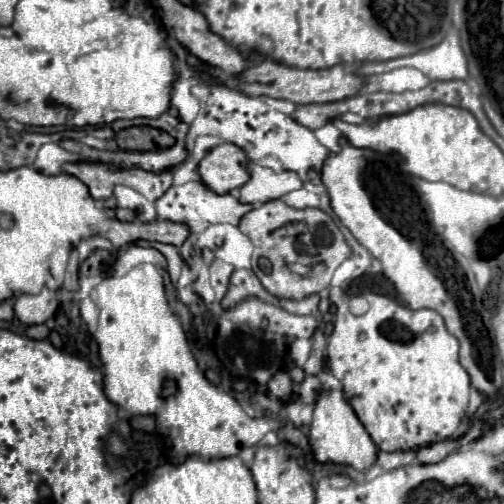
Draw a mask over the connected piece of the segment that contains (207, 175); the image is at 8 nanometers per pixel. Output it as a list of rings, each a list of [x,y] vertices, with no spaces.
[[[222,143],[208,151],[206,157],[198,163],[200,181],[218,195],[230,193],[250,179],[246,165],[248,157],[246,153],[242,153],[242,149],[230,143]]]

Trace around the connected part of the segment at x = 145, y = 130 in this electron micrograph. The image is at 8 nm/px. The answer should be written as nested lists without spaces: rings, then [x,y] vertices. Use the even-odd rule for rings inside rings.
[[[128,127],[116,133],[114,141],[122,151],[150,151],[150,149],[168,149],[176,139],[154,127]]]

